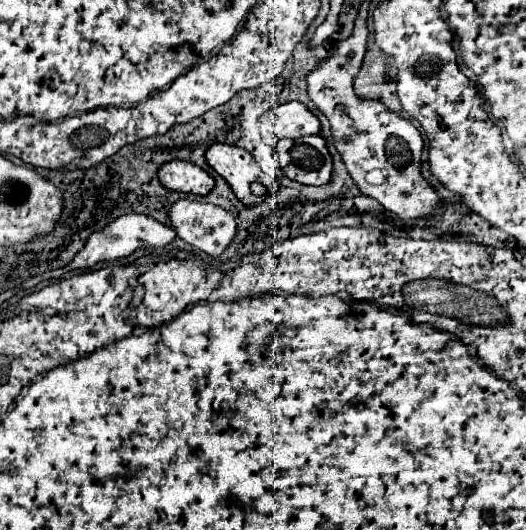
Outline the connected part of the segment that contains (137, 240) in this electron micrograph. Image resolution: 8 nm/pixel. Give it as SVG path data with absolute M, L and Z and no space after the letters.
M127 214L127 216L121 216L117 218L115 222L111 222L107 228L95 232L95 236L91 236L91 240L87 240L83 252L79 252L79 256L75 256L75 260L67 266L67 268L61 268L61 270L55 270L55 272L47 272L39 278L33 280L33 284L39 284L41 280L51 280L51 278L59 278L71 270L77 270L77 268L91 268L99 262L113 262L113 260L121 260L121 258L127 258L129 254L133 254L135 250L139 248L145 248L145 246L151 246L151 248L165 248L173 238L175 238L175 230L173 228L167 228L165 224L157 222L155 218L149 218L145 214Z

